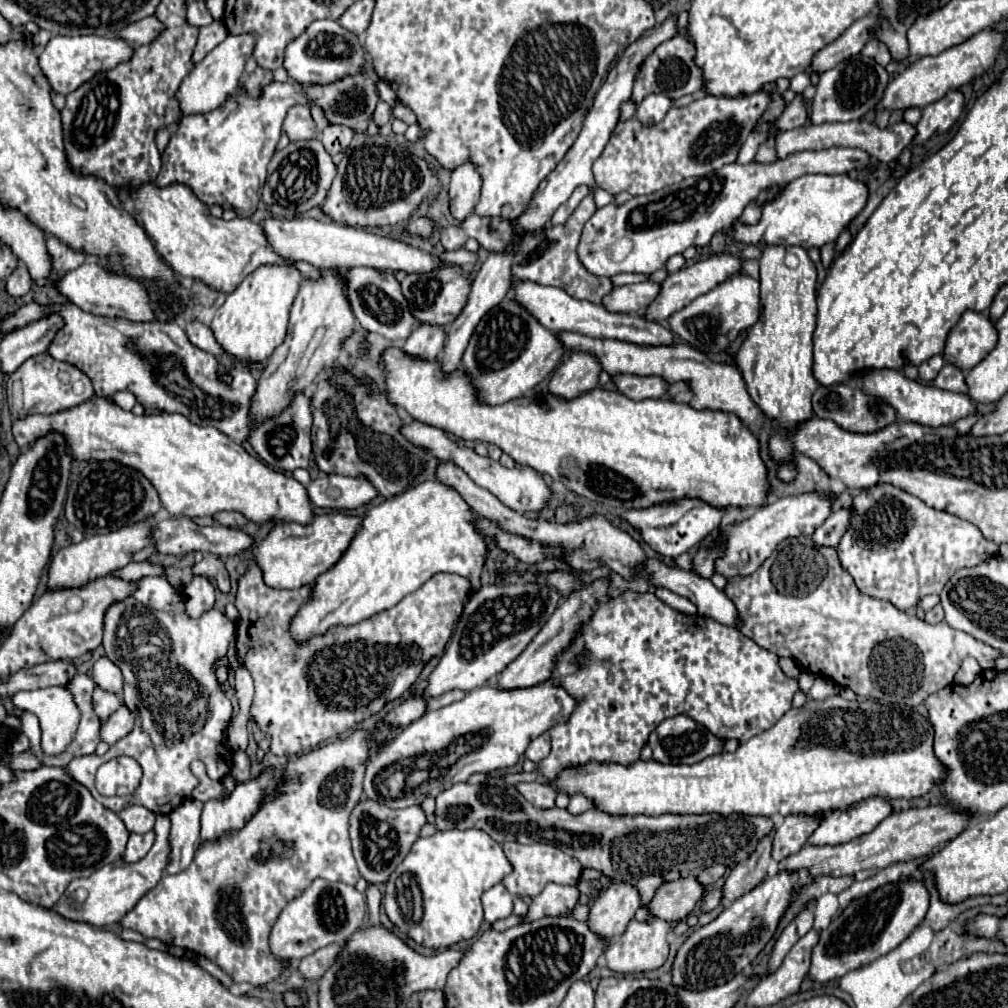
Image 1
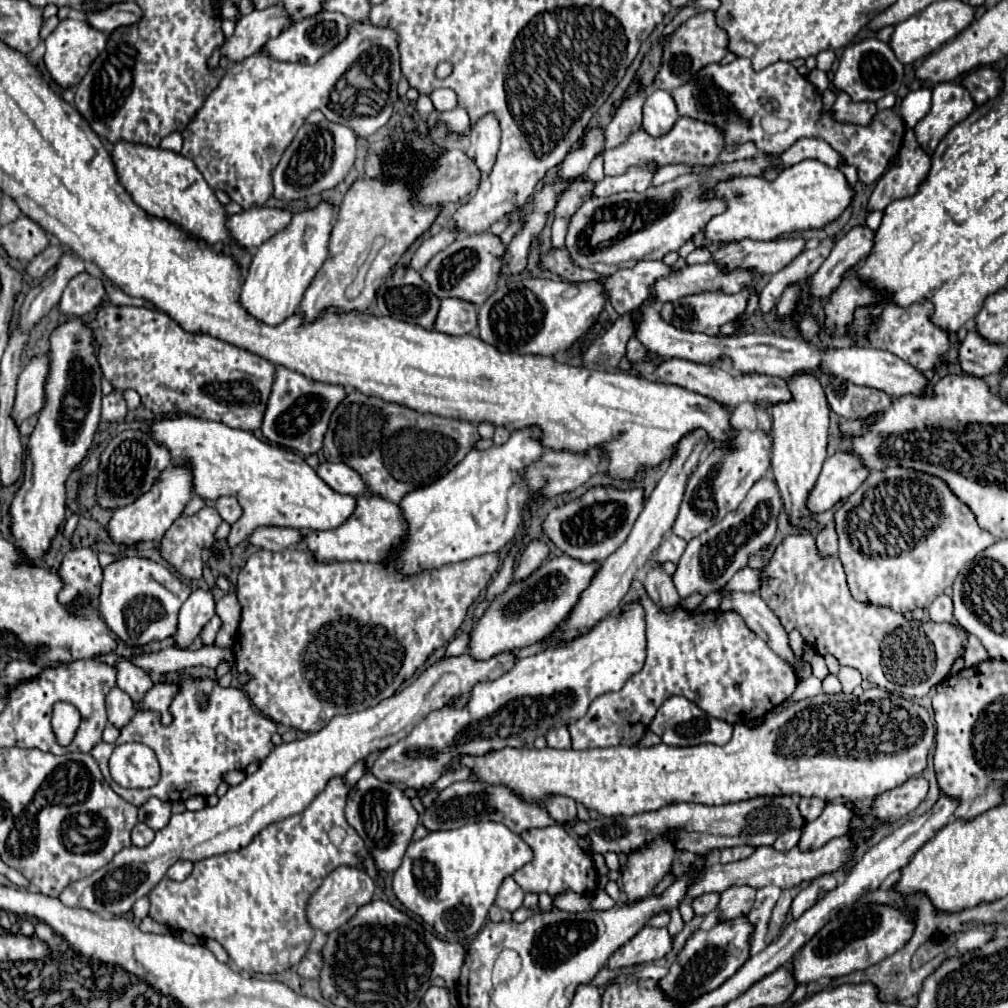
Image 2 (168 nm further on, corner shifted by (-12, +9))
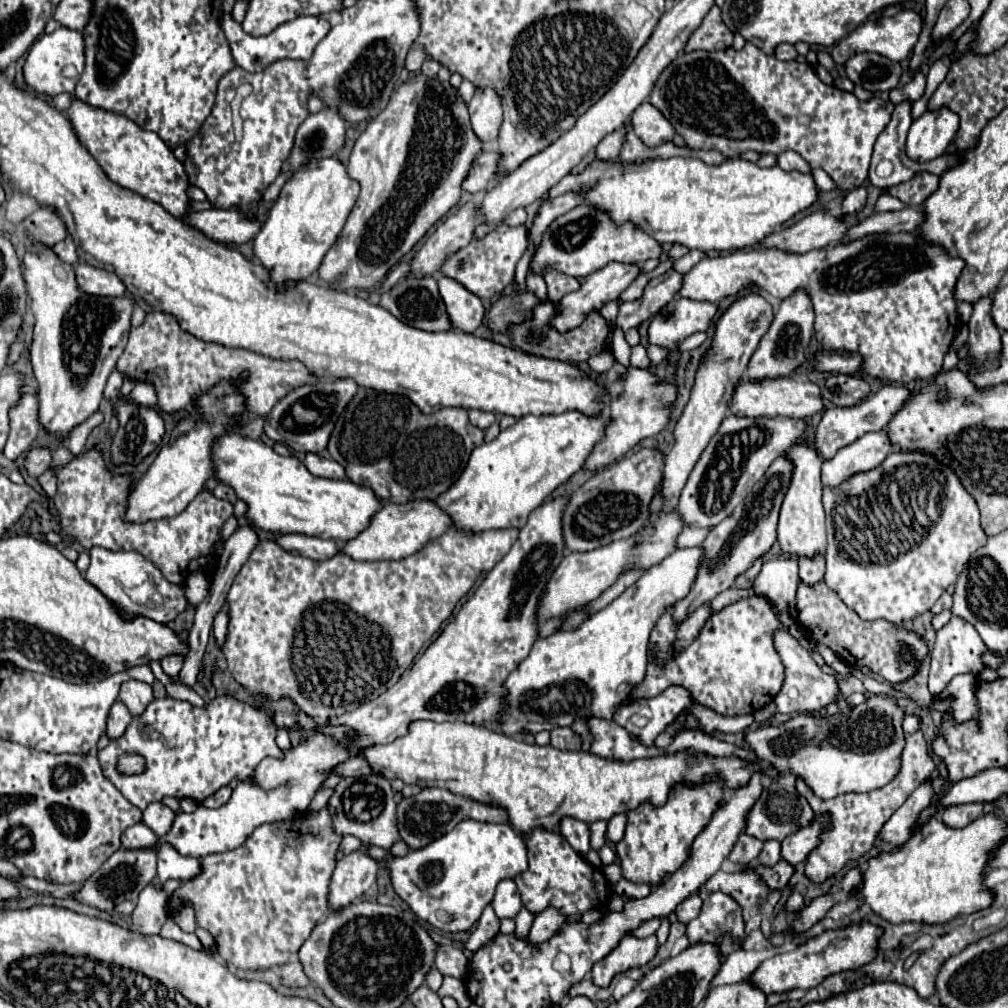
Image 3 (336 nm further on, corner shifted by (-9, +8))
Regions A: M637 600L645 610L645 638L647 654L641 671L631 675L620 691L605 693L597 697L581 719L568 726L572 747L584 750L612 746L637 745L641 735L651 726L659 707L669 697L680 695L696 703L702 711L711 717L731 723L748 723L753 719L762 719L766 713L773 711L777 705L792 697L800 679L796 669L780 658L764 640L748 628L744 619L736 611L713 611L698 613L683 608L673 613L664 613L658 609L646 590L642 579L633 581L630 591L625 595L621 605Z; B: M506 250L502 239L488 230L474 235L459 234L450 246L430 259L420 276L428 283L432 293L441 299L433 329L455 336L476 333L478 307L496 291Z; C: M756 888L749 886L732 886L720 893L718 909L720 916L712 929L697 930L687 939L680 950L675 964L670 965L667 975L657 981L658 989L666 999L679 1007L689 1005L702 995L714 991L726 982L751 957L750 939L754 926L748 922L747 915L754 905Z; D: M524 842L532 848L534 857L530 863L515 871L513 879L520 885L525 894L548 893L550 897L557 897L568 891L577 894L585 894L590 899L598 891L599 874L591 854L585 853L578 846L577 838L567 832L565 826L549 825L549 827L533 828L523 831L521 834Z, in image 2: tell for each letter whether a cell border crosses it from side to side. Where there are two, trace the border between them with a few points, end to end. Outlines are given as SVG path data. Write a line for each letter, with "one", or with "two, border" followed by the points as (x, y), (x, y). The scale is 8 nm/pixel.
A: one
B: two, border (441, 300), (445, 296), (455, 296), (473, 302), (477, 307)
C: two, border (746, 916), (742, 915), (719, 922)
D: one

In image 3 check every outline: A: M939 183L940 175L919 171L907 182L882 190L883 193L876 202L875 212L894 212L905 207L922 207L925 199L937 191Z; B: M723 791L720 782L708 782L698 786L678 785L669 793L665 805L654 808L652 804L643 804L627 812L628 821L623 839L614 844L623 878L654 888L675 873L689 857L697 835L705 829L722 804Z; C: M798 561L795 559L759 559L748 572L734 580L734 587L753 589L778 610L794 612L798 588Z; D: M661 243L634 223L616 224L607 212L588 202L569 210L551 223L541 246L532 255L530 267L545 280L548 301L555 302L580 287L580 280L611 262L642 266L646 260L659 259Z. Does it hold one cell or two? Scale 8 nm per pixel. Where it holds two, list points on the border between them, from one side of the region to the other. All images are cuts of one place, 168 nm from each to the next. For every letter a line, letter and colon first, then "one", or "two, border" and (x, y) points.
A: two, border (883, 193), (885, 192), (897, 197), (906, 206)
B: one
C: two, border (764, 559), (758, 571), (751, 579), (752, 588)
D: two, border (540, 273), (544, 267), (552, 266), (561, 272), (573, 275), (579, 280)

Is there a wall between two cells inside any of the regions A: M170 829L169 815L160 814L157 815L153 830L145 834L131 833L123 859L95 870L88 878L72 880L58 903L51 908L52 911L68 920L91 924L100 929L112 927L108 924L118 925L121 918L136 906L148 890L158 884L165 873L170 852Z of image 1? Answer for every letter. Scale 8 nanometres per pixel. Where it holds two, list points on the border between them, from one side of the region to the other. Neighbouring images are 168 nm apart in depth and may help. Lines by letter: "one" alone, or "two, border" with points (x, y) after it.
A: two, border (153, 829), (155, 839), (151, 848), (140, 859), (133, 862), (122, 859)

